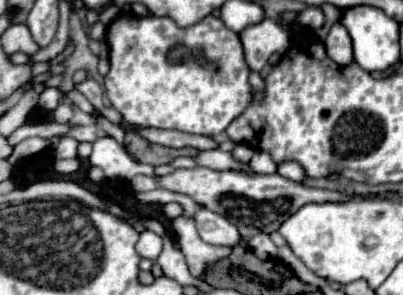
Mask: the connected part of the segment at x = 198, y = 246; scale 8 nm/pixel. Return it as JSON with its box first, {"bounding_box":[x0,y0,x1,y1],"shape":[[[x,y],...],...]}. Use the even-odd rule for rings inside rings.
{"bounding_box":[172,217,232,277],"shape":[[[178,217],[172,221],[172,231],[176,235],[176,245],[184,253],[190,273],[194,277],[204,273],[204,267],[216,263],[216,259],[224,259],[232,255],[232,247],[214,247],[200,239],[196,231],[194,217]]]}

